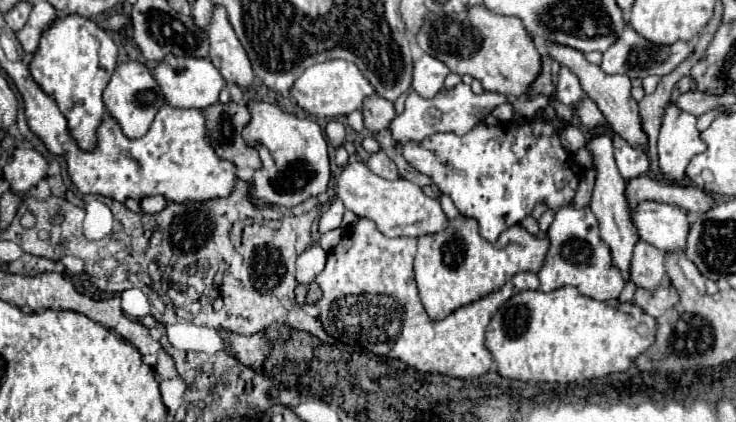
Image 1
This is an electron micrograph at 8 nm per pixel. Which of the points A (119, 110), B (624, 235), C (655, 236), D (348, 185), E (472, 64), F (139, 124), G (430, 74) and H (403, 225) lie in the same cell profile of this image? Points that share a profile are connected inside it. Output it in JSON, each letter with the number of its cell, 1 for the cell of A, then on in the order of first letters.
{"A":1,"B":2,"C":3,"D":4,"E":5,"F":1,"G":6,"H":4}

